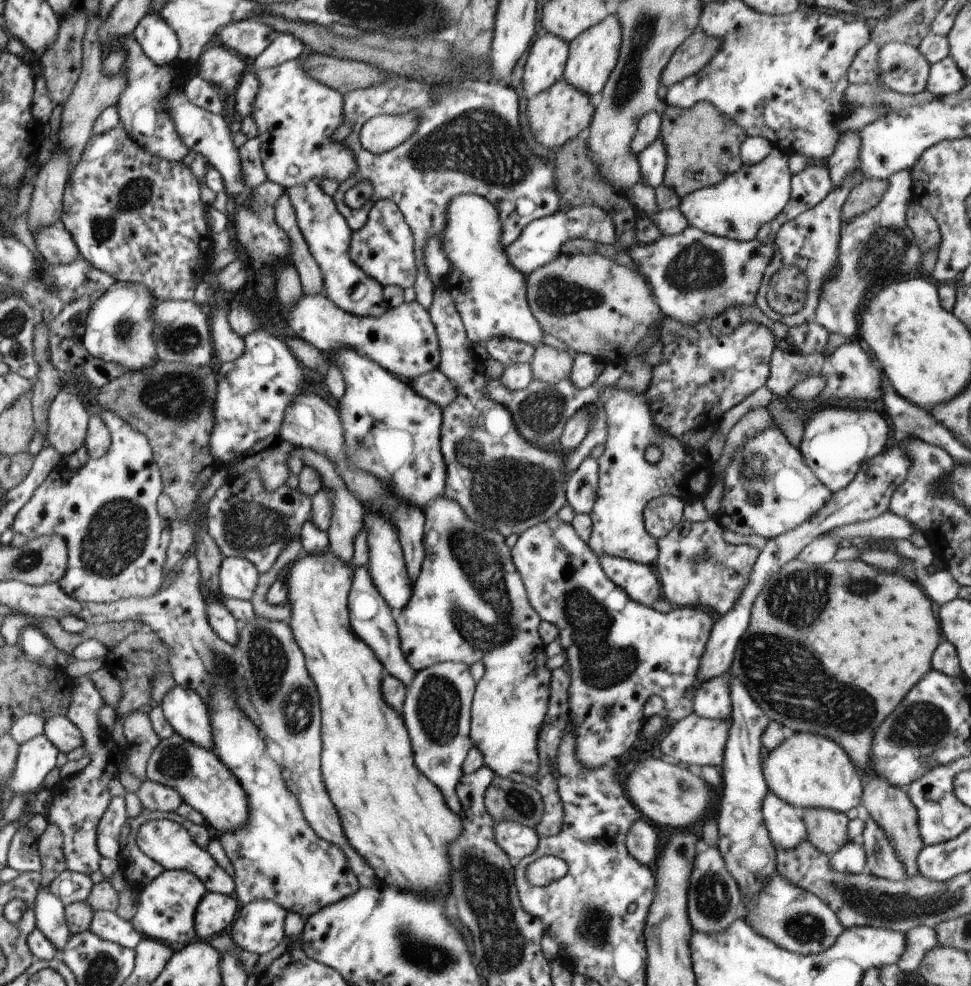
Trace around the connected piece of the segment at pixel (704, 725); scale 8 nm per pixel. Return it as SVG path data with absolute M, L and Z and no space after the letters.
M689 714L687 718L667 726L661 732L661 738L655 750L659 758L669 764L679 764L691 770L697 770L701 766L721 768L721 756L723 756L723 744L727 738L727 730L729 730L729 722L725 720L703 720L695 714Z

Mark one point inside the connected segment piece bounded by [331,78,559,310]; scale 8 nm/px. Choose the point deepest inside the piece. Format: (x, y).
(466, 141)

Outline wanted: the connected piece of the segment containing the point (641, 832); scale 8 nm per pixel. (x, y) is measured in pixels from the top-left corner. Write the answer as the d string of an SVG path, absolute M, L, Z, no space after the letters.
M637 820L625 838L627 852L639 862L639 864L651 864L657 856L657 836L653 828L641 820Z

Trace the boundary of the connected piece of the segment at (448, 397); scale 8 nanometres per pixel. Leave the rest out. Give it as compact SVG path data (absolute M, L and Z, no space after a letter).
M439 370L427 372L427 376L419 376L413 382L409 382L411 390L421 396L423 400L429 400L431 404L435 404L439 410L455 404L457 400L457 386Z

